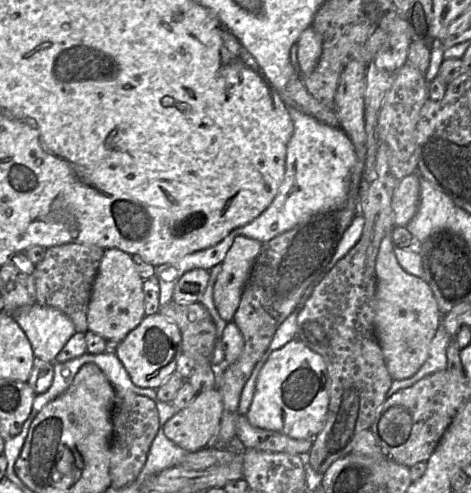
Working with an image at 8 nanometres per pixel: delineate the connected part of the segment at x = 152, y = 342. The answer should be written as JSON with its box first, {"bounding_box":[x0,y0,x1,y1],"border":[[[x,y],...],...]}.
{"bounding_box":[116,312,182,390],"border":[[[159,312],[145,315],[139,325],[119,343],[116,350],[116,355],[131,381],[136,386],[155,390],[175,373],[177,361],[182,353],[182,337],[178,326]]]}

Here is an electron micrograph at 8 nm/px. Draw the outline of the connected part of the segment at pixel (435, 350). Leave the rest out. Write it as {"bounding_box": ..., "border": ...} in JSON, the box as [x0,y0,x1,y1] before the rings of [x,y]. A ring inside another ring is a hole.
{"bounding_box":[386,314,453,398],"border":[[[441,314],[439,326],[430,343],[428,358],[423,366],[410,378],[393,380],[390,389],[386,394],[387,398],[401,389],[414,385],[426,376],[447,369],[447,348],[453,337],[450,336],[444,327],[442,322],[444,316],[445,314]]]}

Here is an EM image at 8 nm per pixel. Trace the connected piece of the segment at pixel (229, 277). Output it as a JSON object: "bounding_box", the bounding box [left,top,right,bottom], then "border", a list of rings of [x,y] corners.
{"bounding_box":[213,236,262,324],"border":[[[241,236],[236,237],[222,262],[222,271],[219,274],[213,289],[213,300],[220,317],[227,324],[234,319],[234,315],[240,304],[244,286],[248,281],[248,276],[259,255],[261,247],[262,243],[257,240]]]}

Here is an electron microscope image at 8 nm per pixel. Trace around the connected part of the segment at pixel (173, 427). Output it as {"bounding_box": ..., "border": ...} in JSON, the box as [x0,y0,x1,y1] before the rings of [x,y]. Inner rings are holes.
{"bounding_box":[164,387,223,452],"border":[[[216,387],[203,391],[165,423],[164,433],[187,452],[211,447],[222,413],[223,400],[220,391]]]}

